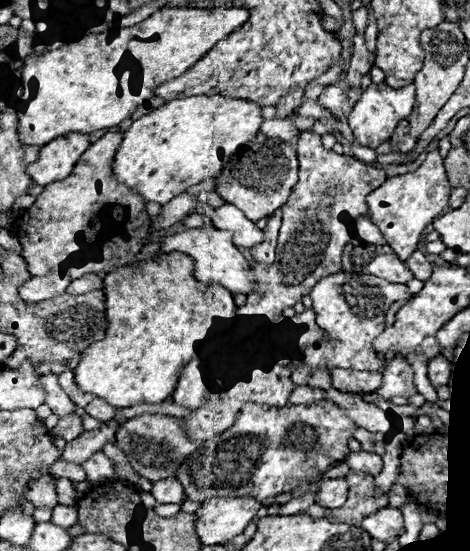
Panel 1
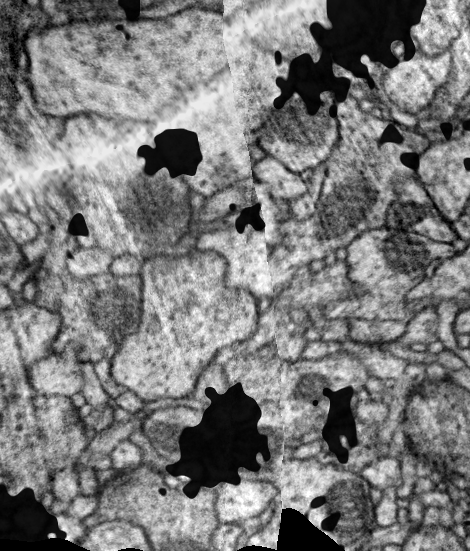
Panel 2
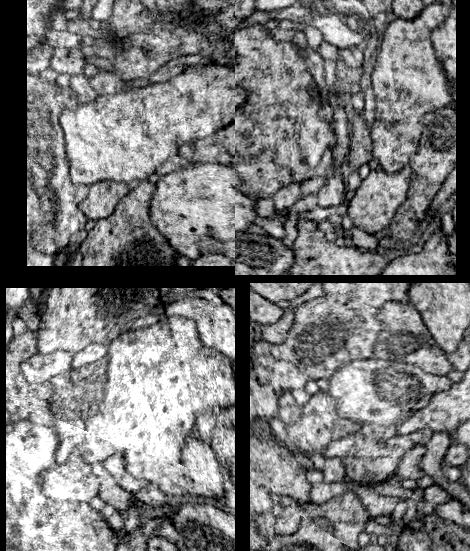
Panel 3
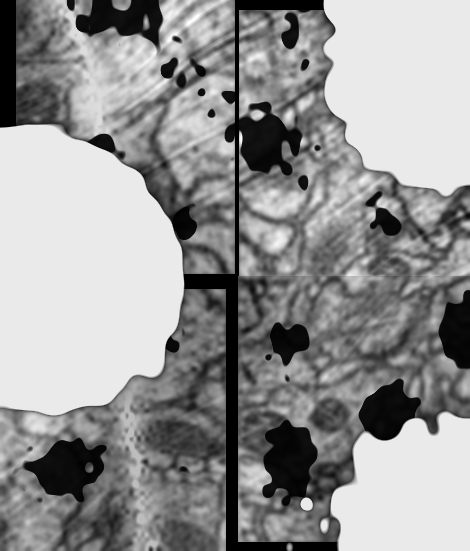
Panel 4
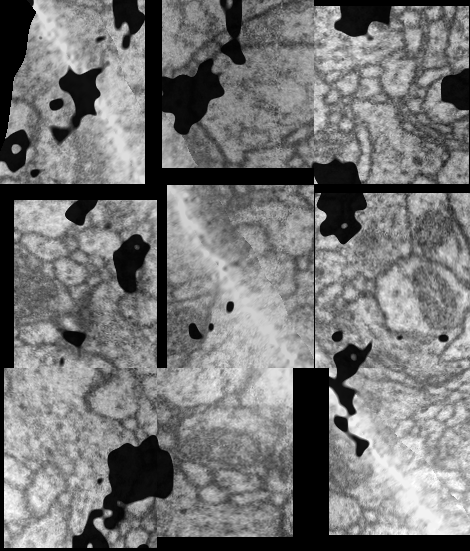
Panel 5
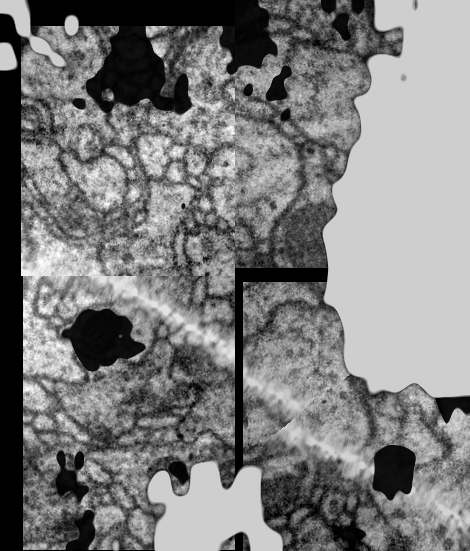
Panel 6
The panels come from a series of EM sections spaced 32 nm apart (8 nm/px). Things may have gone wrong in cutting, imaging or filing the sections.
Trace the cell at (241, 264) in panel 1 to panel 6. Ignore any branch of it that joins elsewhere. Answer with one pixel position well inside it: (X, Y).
(247, 312)

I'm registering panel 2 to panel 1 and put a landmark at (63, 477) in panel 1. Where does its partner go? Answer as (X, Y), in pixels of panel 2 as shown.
(87, 467)

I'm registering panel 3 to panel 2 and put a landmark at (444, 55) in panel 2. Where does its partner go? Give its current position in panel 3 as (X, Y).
(405, 171)

